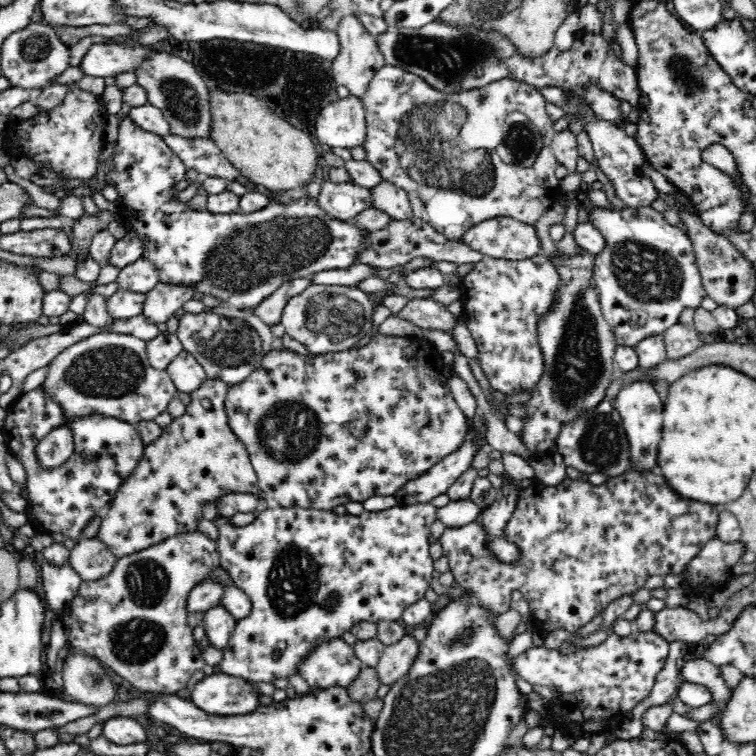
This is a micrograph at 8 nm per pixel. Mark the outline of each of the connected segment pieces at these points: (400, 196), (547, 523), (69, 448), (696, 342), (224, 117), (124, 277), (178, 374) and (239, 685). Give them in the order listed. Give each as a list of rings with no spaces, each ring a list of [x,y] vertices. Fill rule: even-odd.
[[[382,181],[371,189],[372,207],[385,212],[391,219],[414,218],[408,193],[395,184]]]
[[[628,470],[620,476],[609,477],[604,483],[594,486],[588,481],[578,481],[578,479],[572,479],[566,477],[562,480],[562,483],[556,486],[545,485],[538,478],[533,480],[533,484],[526,488],[520,488],[517,498],[516,508],[510,517],[510,520],[505,524],[504,537],[506,540],[518,545],[520,550],[520,558],[516,562],[510,562],[510,564],[502,564],[494,559],[494,555],[490,554],[490,549],[486,547],[486,540],[488,539],[484,525],[479,519],[473,520],[470,524],[461,526],[459,528],[447,528],[444,530],[444,534],[438,540],[441,544],[442,554],[448,558],[448,568],[454,575],[455,585],[471,592],[477,601],[485,606],[488,610],[491,610],[493,614],[504,614],[510,606],[510,593],[513,590],[518,590],[524,594],[524,598],[529,602],[531,618],[533,618],[533,631],[537,631],[538,634],[550,634],[550,631],[561,628],[562,630],[568,630],[575,632],[580,630],[582,626],[586,626],[596,614],[602,614],[606,606],[614,600],[618,600],[620,596],[624,594],[632,595],[634,592],[638,592],[640,588],[644,588],[644,583],[650,576],[666,576],[666,574],[681,574],[682,570],[686,568],[686,564],[690,562],[702,550],[702,547],[710,540],[717,537],[716,525],[718,522],[718,513],[716,505],[704,504],[697,500],[690,500],[685,496],[680,496],[665,480],[662,474],[652,471],[634,471]]]
[[[67,424],[49,432],[37,444],[37,462],[41,468],[58,468],[67,464],[75,449],[73,434]]]
[[[680,322],[674,324],[663,336],[667,358],[670,360],[678,360],[704,344],[694,325],[683,325]]]
[[[209,88],[210,113],[212,113],[212,126],[210,135],[216,146],[223,152],[223,155],[230,161],[234,168],[240,171],[250,182],[250,187],[255,184],[264,186],[271,192],[284,192],[292,188],[300,188],[306,182],[312,180],[316,165],[321,163],[319,147],[314,137],[304,130],[294,128],[286,120],[278,118],[264,100],[250,96],[250,94],[240,94],[240,92],[222,92],[219,88]]]
[[[140,257],[136,262],[122,268],[116,282],[119,285],[118,290],[147,294],[161,281],[154,264],[147,258]]]
[[[185,349],[167,366],[166,371],[177,391],[189,395],[199,390],[207,378],[203,366],[200,366],[194,355]]]
[[[216,671],[194,685],[190,700],[211,715],[240,716],[260,706],[258,696],[255,683]]]

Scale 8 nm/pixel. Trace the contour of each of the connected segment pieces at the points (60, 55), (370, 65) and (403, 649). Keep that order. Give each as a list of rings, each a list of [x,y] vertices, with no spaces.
[[[30,23],[4,40],[1,46],[1,71],[12,87],[31,90],[36,94],[54,85],[54,78],[58,78],[70,66],[70,55],[71,50],[60,41],[50,25]]]
[[[354,13],[343,16],[336,31],[340,41],[340,51],[331,64],[334,80],[336,84],[349,90],[349,94],[362,98],[374,73],[386,64],[385,57],[376,43],[376,35],[371,35]]]
[[[410,630],[398,642],[385,646],[375,666],[380,684],[392,685],[408,673],[418,651],[419,643],[412,637]]]

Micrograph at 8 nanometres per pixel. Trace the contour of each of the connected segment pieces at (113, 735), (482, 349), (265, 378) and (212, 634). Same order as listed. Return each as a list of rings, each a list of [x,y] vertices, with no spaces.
[[[112,717],[103,722],[102,735],[106,741],[118,746],[128,744],[143,744],[147,740],[146,729],[132,717]]]
[[[545,255],[527,257],[527,260],[505,260],[484,256],[484,260],[475,264],[472,271],[461,280],[461,300],[464,311],[460,321],[464,321],[471,336],[476,341],[478,362],[490,387],[507,396],[522,391],[531,391],[545,373],[545,360],[538,340],[538,324],[542,316],[554,305],[556,292],[562,286],[562,276],[554,267],[552,258]]]
[[[377,334],[360,348],[305,356],[290,349],[272,349],[261,360],[260,366],[238,384],[230,385],[226,394],[225,411],[232,432],[242,441],[248,451],[250,462],[256,471],[260,491],[274,498],[275,505],[284,508],[300,507],[318,511],[332,511],[335,506],[348,502],[363,502],[369,496],[390,496],[405,486],[409,480],[424,475],[445,456],[456,452],[464,444],[470,428],[470,420],[454,400],[448,380],[453,374],[449,365],[437,360],[438,352],[422,336],[387,336]]]
[[[221,604],[210,608],[204,614],[204,628],[208,642],[218,650],[224,650],[229,643],[237,621]]]

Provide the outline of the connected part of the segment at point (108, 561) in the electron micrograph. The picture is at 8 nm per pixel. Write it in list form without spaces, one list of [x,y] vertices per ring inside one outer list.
[[[96,537],[78,541],[68,559],[82,581],[100,580],[112,570],[116,561],[115,554]]]

